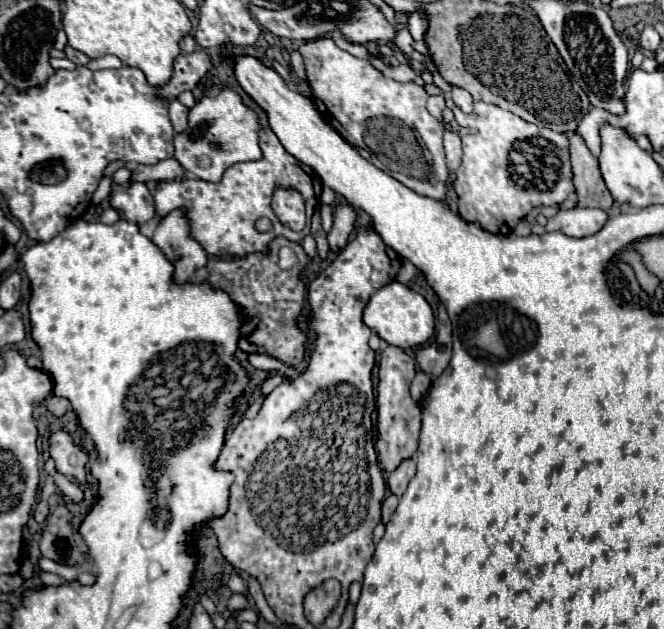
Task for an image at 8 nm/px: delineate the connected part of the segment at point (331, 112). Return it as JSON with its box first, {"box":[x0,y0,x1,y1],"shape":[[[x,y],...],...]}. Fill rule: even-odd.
{"box":[300,38,446,200],"shape":[[[316,38],[304,42],[300,48],[304,58],[304,68],[308,76],[308,86],[312,90],[312,100],[322,118],[352,146],[370,150],[370,162],[386,172],[388,176],[396,178],[416,194],[444,200],[446,198],[446,162],[444,162],[444,148],[442,148],[442,126],[440,122],[430,116],[426,110],[428,94],[422,86],[414,82],[396,82],[386,78],[378,68],[372,66],[370,60],[354,58],[352,54],[340,50],[332,38]]]}

